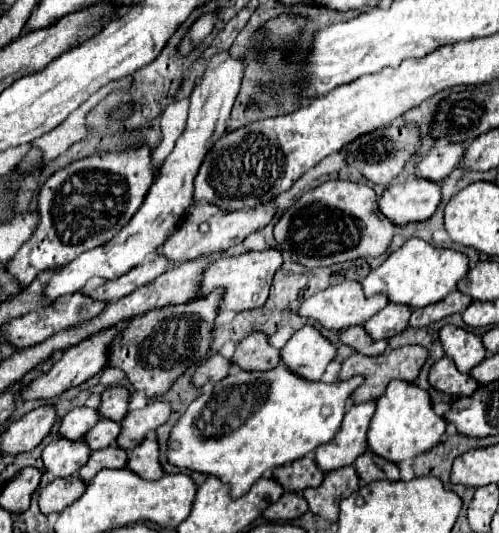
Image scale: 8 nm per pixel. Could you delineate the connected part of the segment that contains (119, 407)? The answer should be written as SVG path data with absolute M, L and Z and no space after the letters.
M107 388L101 394L101 402L97 406L97 412L101 418L121 422L123 416L127 414L127 404L129 404L129 392L125 388Z

